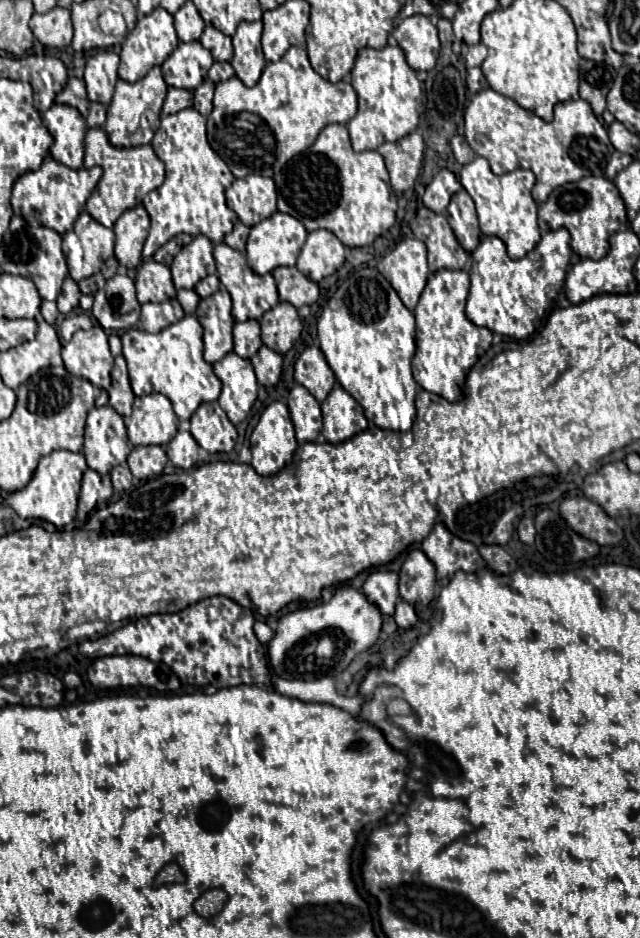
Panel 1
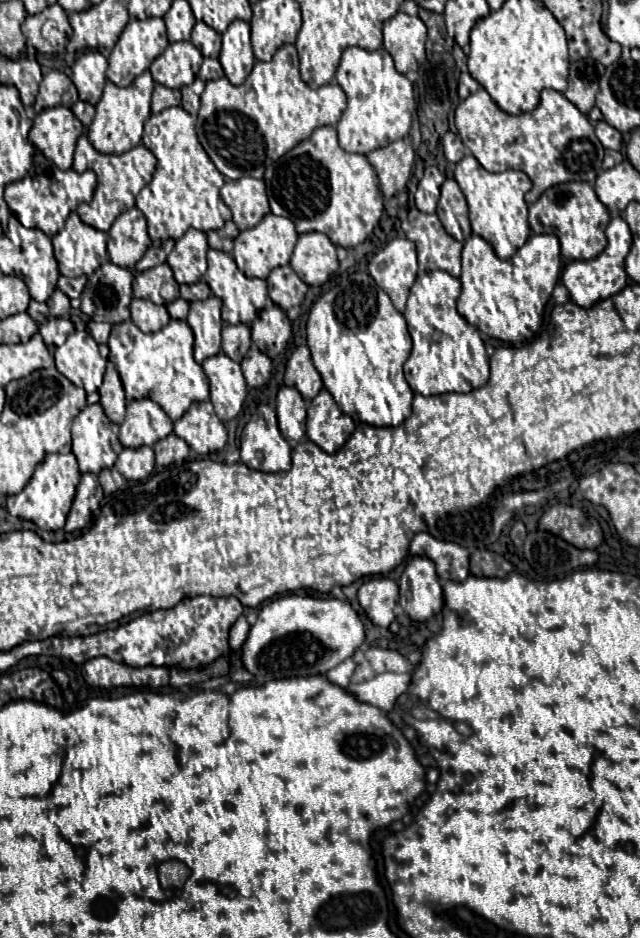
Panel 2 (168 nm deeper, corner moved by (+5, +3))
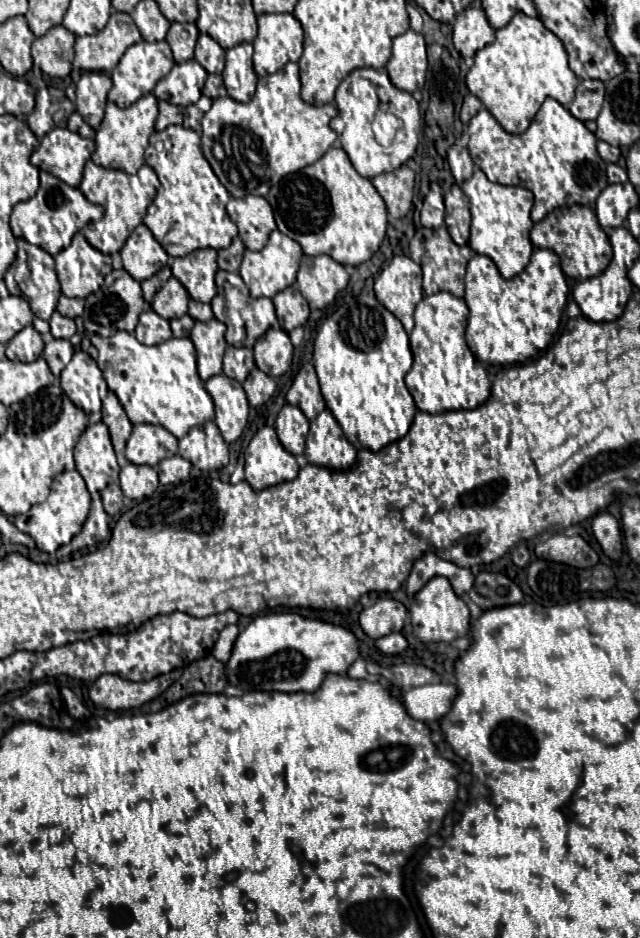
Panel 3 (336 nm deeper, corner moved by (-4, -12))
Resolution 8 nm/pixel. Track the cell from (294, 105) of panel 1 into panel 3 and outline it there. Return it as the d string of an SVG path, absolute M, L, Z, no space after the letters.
M286 63L278 73L258 79L258 89L248 103L238 103L230 97L218 97L212 101L212 109L202 117L202 153L210 163L218 181L228 189L232 197L244 195L266 195L272 183L280 181L288 173L296 173L306 165L320 159L336 141L336 133L328 127L336 115L334 105L308 105L300 99L300 77L298 63Z

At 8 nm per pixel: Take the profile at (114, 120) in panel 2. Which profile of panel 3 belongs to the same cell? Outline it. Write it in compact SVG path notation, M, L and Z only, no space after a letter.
M152 93L138 99L134 105L120 109L116 103L108 103L104 109L102 127L96 133L96 151L92 161L108 169L120 169L134 175L144 165L144 149L148 147L148 137L154 133L154 123L158 117L158 101Z

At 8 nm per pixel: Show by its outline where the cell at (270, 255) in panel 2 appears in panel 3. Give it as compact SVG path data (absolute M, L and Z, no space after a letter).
M272 231L262 251L246 251L240 265L240 277L250 289L250 297L274 297L278 291L294 285L302 255L302 247L294 239L282 235L280 231Z

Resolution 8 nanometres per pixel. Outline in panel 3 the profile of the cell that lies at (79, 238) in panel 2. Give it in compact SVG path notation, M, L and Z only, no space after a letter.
M76 233L70 247L56 257L56 273L66 297L88 297L100 289L108 271L112 271L112 257L94 249L82 233Z

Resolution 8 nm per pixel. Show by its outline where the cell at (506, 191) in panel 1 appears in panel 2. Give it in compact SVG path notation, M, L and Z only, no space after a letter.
M467 154L461 162L457 162L455 180L467 198L473 232L485 238L501 260L511 258L527 242L531 234L529 218L527 218L529 212L525 202L525 194L531 188L529 176L521 170L505 170L499 174L487 172L473 154Z

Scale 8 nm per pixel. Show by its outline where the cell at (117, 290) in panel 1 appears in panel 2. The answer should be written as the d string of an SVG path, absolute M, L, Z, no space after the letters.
M113 262L103 264L103 268L95 272L81 296L81 312L95 322L119 324L129 320L131 282L133 274L129 270L115 266Z

